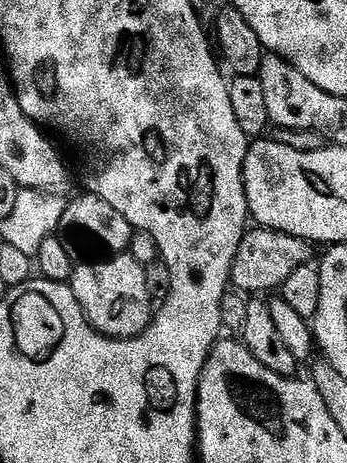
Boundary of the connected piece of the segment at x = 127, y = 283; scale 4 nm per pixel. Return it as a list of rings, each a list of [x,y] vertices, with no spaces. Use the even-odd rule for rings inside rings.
[[[115,255],[96,265],[76,264],[69,282],[77,303],[83,308],[87,322],[112,339],[138,337],[151,324],[153,302],[146,287],[145,267],[130,255]],[[152,308],[152,309],[151,309]]]

